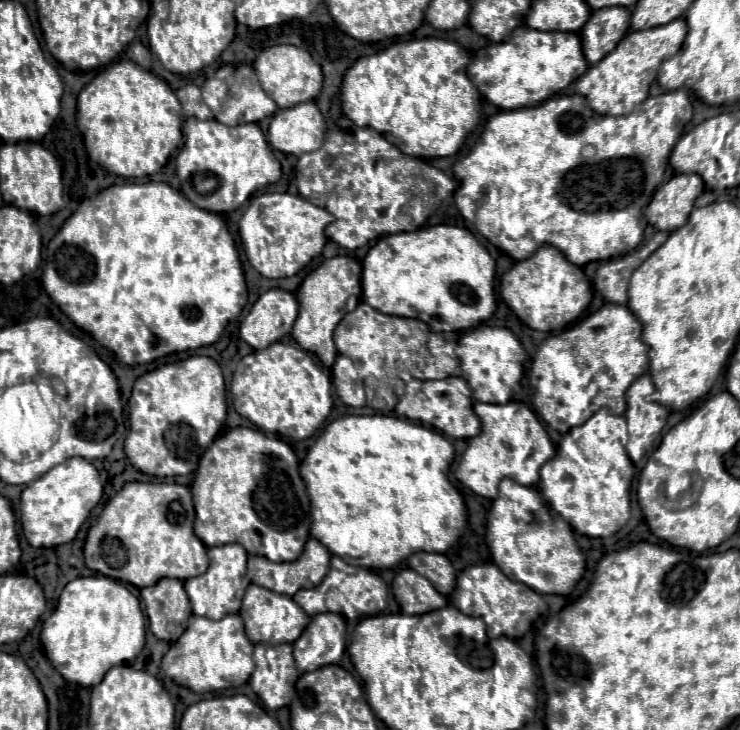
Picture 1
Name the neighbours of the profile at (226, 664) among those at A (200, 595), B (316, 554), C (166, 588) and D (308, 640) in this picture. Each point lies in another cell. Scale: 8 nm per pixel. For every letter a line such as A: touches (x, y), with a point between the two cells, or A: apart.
A: touches (216, 619)
B: apart
C: touches (185, 628)
D: apart

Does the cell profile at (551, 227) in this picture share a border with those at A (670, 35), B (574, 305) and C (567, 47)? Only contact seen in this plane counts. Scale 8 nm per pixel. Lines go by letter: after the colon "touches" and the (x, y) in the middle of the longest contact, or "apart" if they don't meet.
A: touches (607, 114)
B: touches (554, 248)
C: touches (534, 105)

